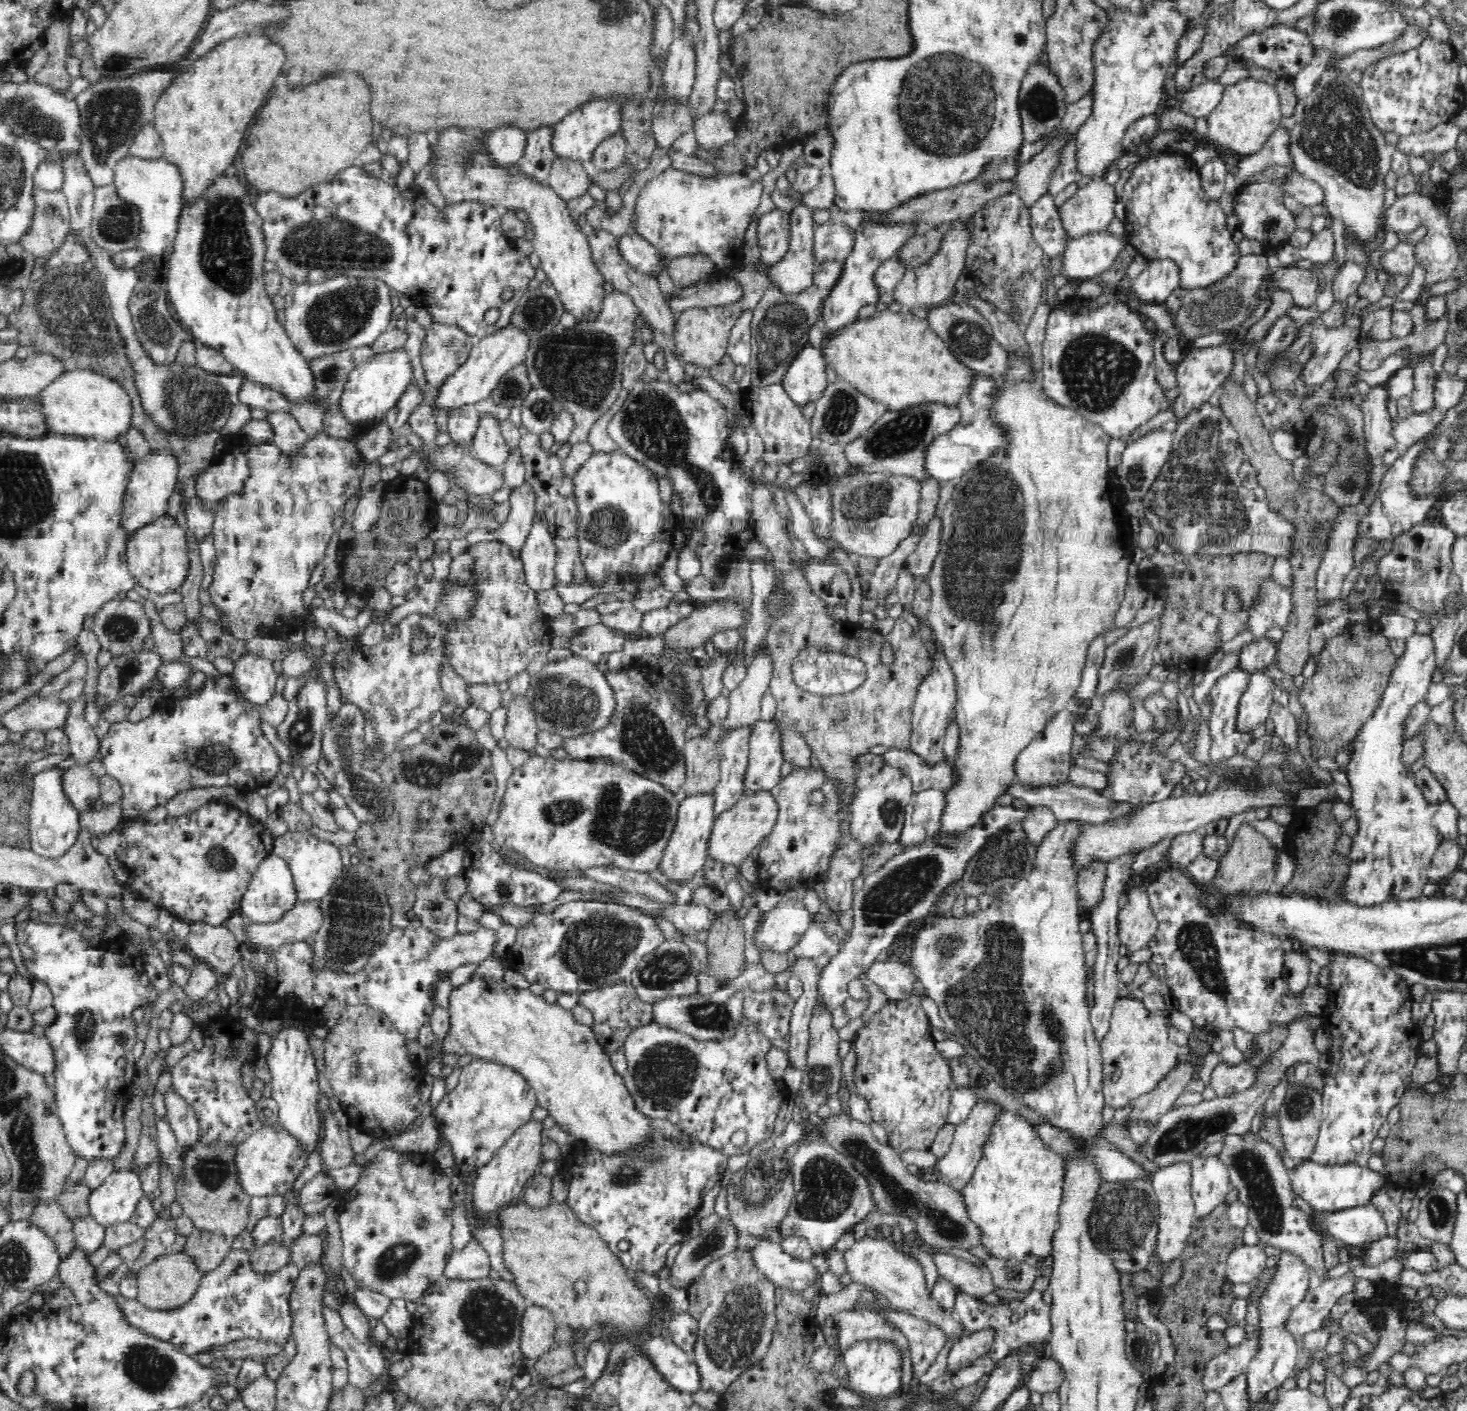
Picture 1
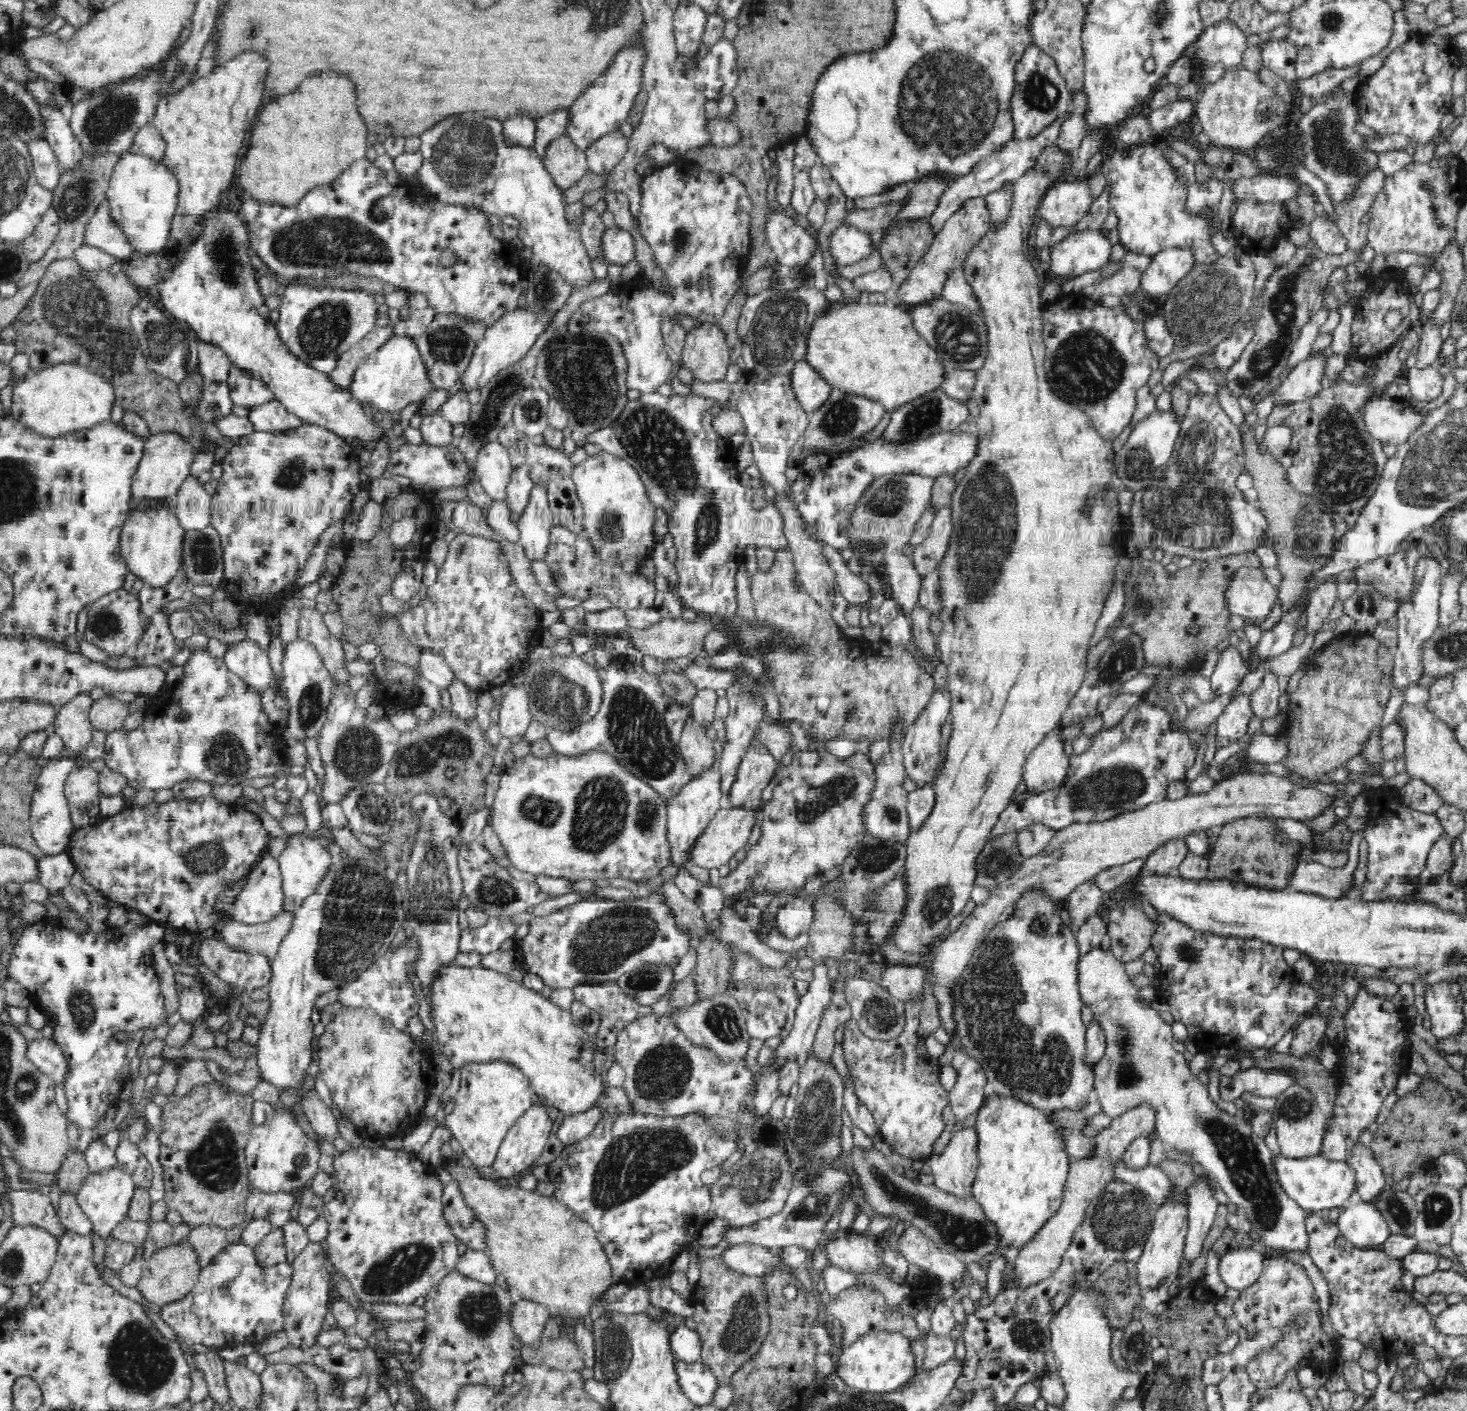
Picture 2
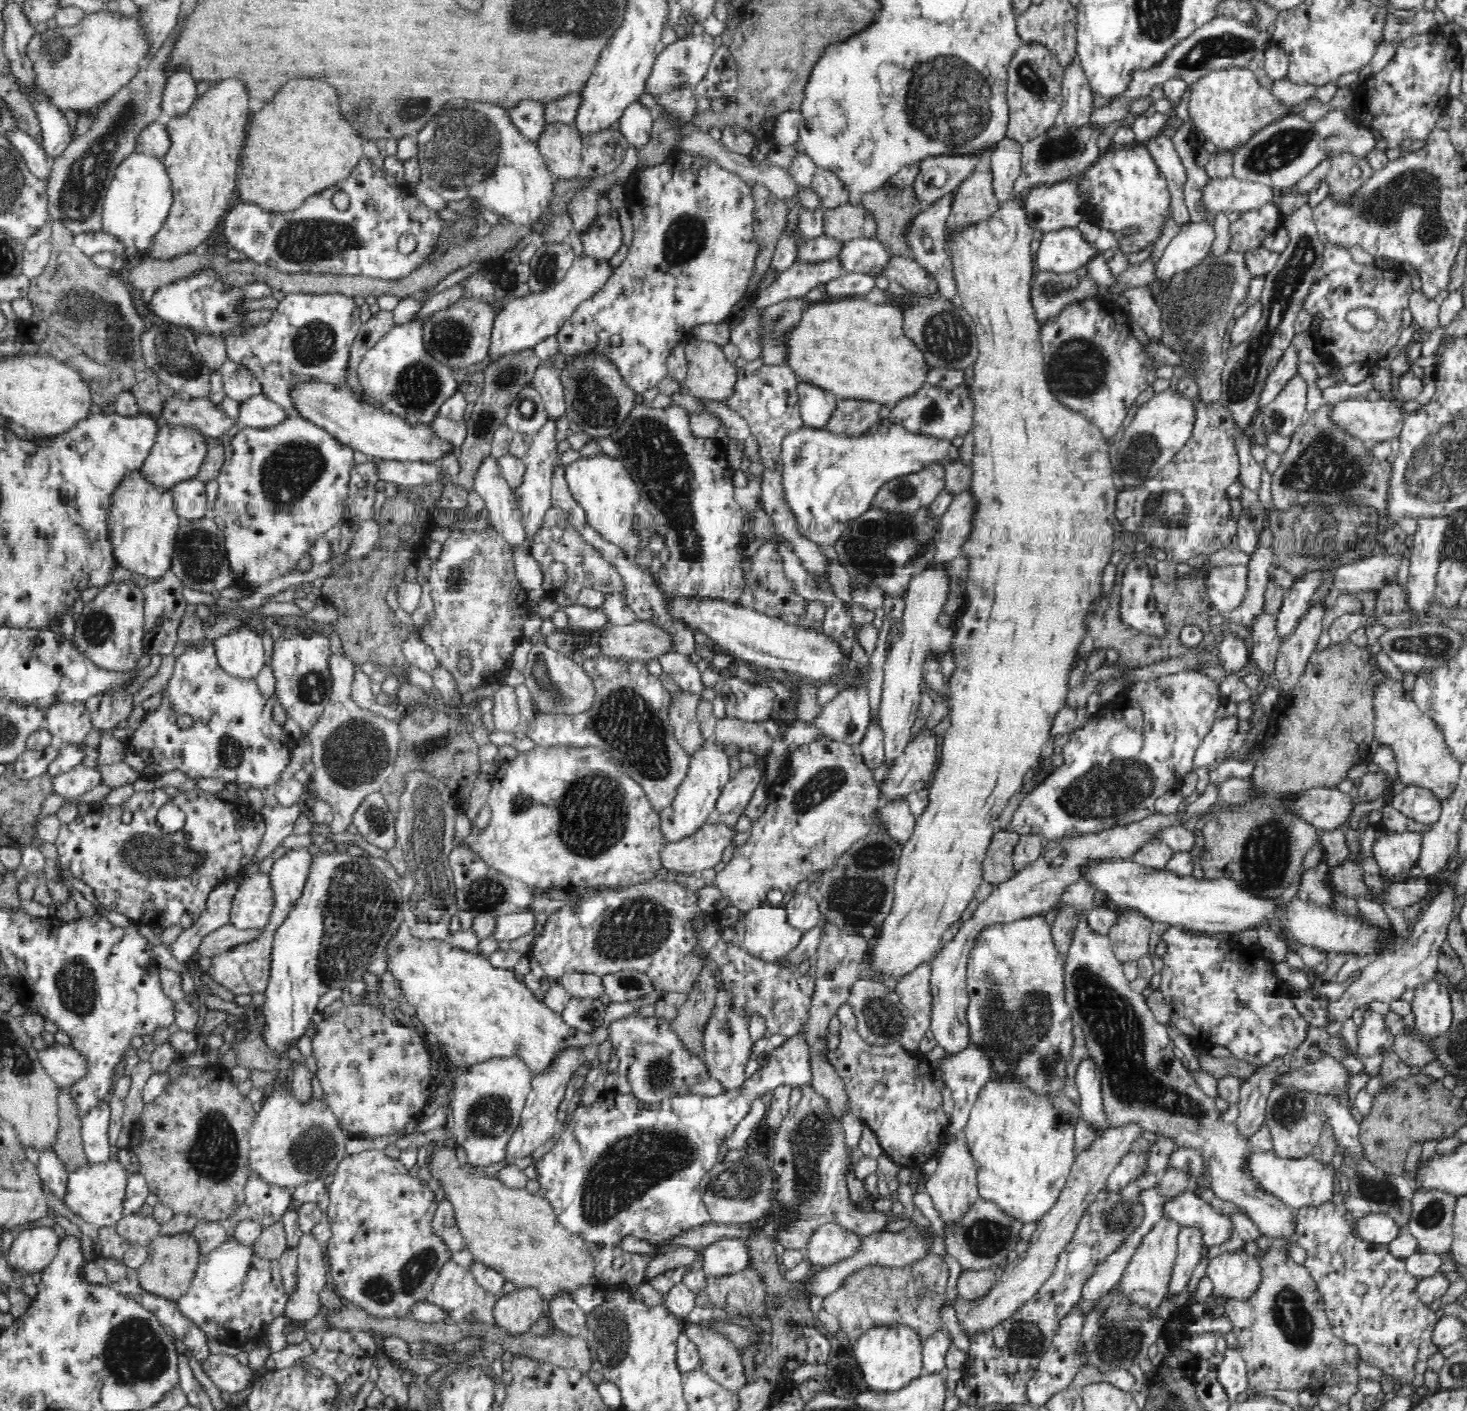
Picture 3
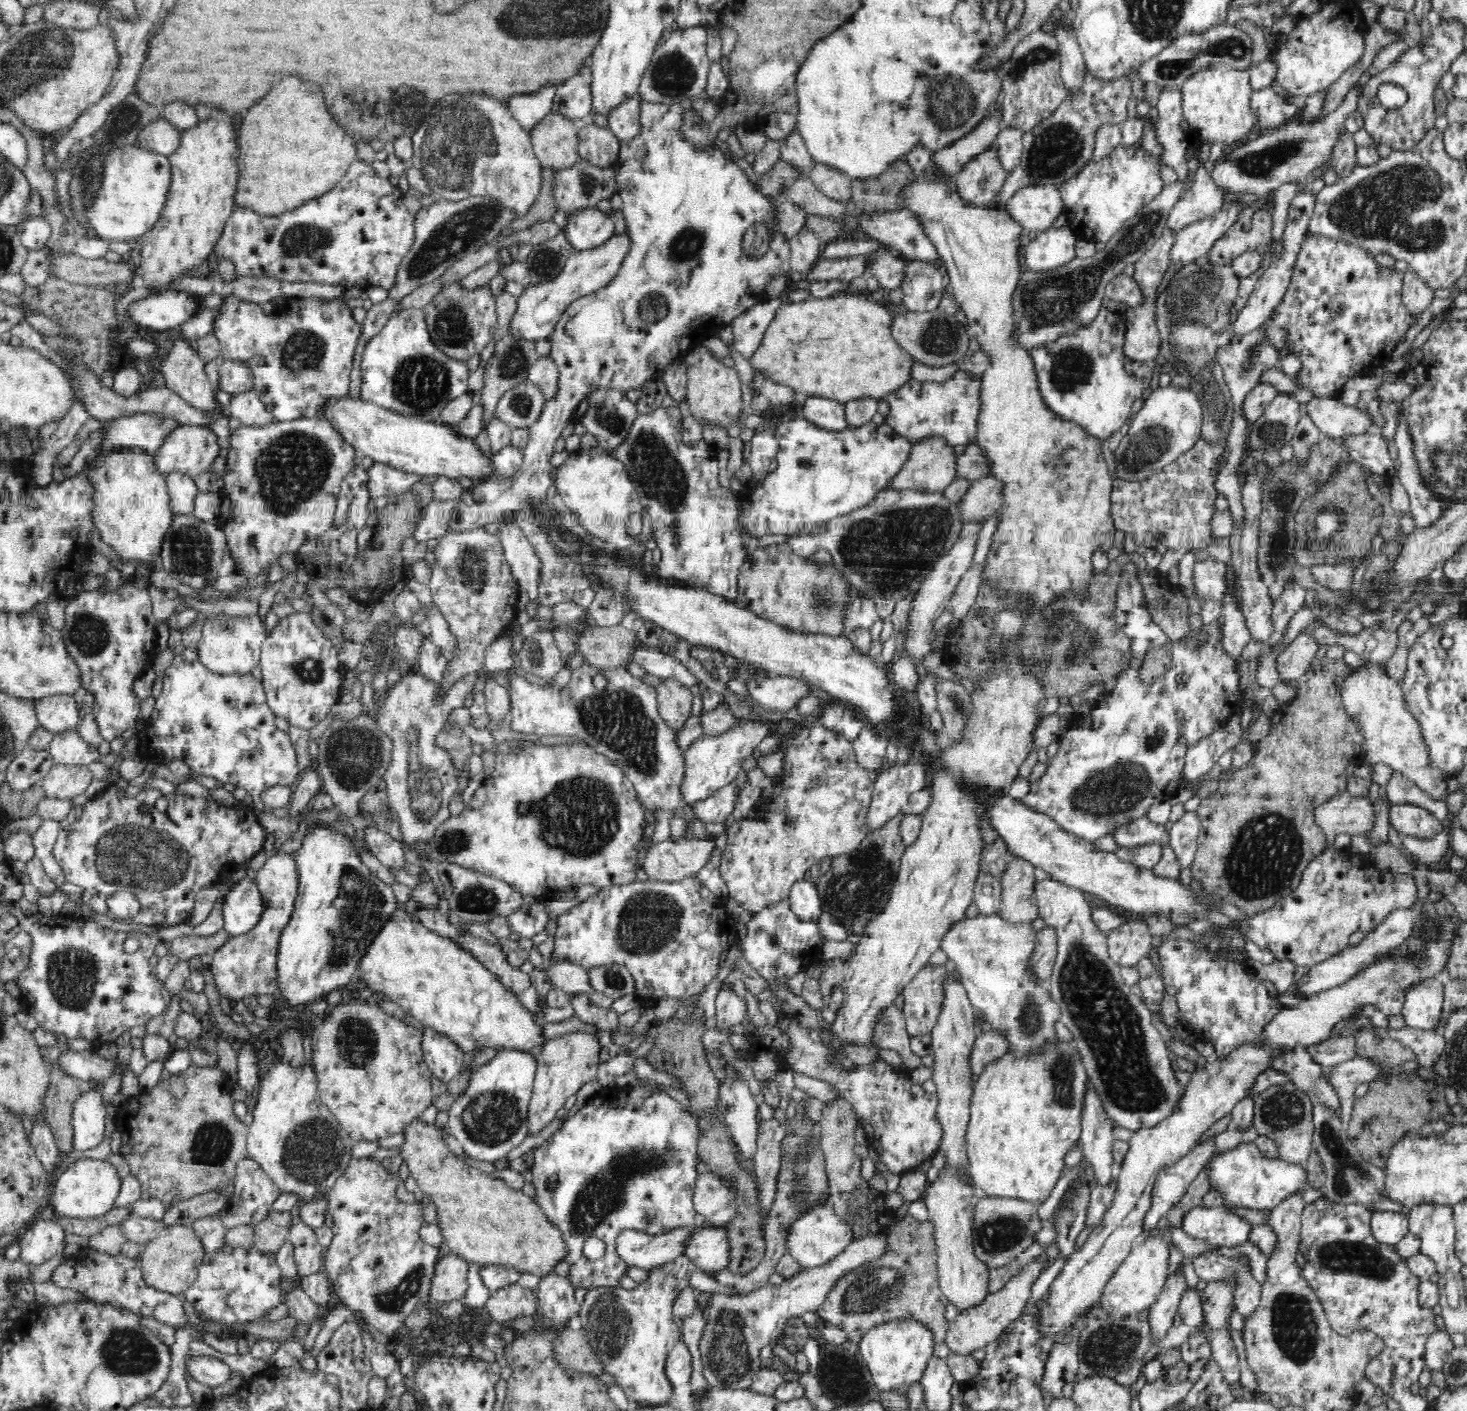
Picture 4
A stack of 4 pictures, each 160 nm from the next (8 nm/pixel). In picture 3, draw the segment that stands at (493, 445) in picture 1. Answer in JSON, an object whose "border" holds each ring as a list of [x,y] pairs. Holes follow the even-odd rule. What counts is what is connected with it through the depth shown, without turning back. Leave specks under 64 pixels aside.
{"border":[[[496,455],[484,457],[475,474],[474,488],[486,501],[492,528],[502,535],[510,546],[517,550],[527,548],[525,532],[515,492],[502,474],[500,458]]]}

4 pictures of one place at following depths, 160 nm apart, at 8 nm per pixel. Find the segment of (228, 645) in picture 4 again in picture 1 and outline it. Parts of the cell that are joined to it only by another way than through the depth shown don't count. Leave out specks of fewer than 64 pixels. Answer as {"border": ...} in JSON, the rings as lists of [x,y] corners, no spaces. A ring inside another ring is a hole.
{"border":[[[246,654],[236,659],[231,676],[234,684],[238,686],[240,695],[258,710],[261,710],[268,700],[272,700],[278,678],[272,661],[256,654]]]}

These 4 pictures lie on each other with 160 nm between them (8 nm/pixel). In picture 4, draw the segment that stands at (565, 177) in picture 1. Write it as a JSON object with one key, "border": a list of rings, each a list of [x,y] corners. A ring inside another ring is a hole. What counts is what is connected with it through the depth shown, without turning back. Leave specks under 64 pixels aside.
{"border":[[[550,112],[529,132],[533,152],[543,168],[553,172],[572,168],[578,163],[578,135],[573,121]]]}

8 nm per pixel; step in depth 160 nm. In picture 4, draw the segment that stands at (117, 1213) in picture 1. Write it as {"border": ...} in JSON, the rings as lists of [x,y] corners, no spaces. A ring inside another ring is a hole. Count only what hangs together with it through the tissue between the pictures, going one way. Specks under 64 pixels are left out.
{"border":[[[82,1158],[71,1162],[57,1177],[52,1208],[65,1217],[98,1218],[114,1208],[120,1191],[121,1180],[115,1166],[104,1160]]]}

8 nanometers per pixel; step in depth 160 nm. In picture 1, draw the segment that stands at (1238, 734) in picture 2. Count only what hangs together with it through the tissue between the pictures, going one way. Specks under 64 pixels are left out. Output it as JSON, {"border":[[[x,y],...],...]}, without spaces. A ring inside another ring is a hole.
{"border":[[[1257,672],[1251,675],[1246,692],[1240,698],[1238,729],[1252,731],[1258,724],[1268,720],[1270,708],[1274,704],[1276,682],[1270,674]]]}

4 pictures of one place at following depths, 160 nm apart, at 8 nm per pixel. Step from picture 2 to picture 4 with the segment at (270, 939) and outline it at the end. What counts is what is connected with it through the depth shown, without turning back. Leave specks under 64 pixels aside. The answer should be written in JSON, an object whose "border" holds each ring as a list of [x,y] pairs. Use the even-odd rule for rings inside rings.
{"border":[[[221,929],[212,936],[184,936],[170,940],[167,945],[167,952],[180,955],[180,960],[188,961],[194,956],[213,955],[220,950],[233,936]]]}

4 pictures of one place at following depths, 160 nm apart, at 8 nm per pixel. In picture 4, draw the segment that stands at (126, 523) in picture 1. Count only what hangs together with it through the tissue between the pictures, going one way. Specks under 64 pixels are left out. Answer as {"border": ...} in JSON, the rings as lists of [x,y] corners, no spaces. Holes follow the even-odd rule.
{"border":[[[178,425],[156,449],[153,463],[162,474],[179,472],[196,477],[219,458],[216,435],[210,429]]]}

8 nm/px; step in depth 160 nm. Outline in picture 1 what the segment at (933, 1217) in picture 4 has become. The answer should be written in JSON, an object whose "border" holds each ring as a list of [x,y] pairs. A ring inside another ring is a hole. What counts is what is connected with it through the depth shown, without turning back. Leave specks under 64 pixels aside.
{"border":[[[977,1098],[966,1121],[955,1127],[950,1152],[944,1154],[942,1158],[938,1157],[938,1166],[935,1168],[940,1172],[940,1182],[958,1191],[965,1187],[965,1184],[974,1174],[976,1165],[982,1156],[984,1144],[986,1144],[988,1136],[991,1135],[992,1129],[994,1129],[996,1122],[1000,1119],[1002,1112],[1004,1112],[1004,1108],[1000,1104],[996,1104],[994,1100]]]}

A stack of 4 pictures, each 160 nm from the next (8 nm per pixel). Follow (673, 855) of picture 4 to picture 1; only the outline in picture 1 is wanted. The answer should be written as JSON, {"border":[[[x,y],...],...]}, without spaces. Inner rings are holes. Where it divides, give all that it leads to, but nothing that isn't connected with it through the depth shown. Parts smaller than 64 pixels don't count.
{"border":[[[771,791],[746,792],[744,800],[740,800],[715,819],[709,843],[709,856],[727,865],[741,866],[744,860],[750,855],[755,855],[763,841],[772,835],[772,828],[778,822],[779,810],[776,797],[772,795]]]}

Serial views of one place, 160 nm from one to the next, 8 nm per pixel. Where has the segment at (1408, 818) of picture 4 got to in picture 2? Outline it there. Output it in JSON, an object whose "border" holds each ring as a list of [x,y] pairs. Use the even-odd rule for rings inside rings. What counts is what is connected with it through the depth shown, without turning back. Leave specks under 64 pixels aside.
{"border":[[[1410,778],[1397,792],[1403,797],[1408,807],[1426,813],[1436,813],[1444,803],[1440,793],[1422,779]]]}

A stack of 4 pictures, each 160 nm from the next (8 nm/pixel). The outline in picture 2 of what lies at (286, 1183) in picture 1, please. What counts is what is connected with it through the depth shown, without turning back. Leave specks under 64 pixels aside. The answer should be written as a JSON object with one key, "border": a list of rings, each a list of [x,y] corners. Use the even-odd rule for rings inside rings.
{"border":[[[278,1108],[276,1113],[277,1116],[270,1123],[252,1127],[249,1132],[244,1151],[247,1179],[251,1190],[264,1193],[291,1192],[303,1187],[297,1220],[307,1228],[311,1222],[322,1216],[325,1208],[323,1196],[318,1195],[310,1184],[319,1171],[320,1145],[302,1131],[292,1111]]]}

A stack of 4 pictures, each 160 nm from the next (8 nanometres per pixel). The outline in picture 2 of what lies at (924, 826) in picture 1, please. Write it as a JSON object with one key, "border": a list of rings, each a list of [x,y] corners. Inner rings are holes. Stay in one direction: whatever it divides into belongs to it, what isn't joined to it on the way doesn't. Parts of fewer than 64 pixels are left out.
{"border":[[[931,784],[909,787],[907,811],[911,833],[919,832],[936,804],[936,793]]]}

